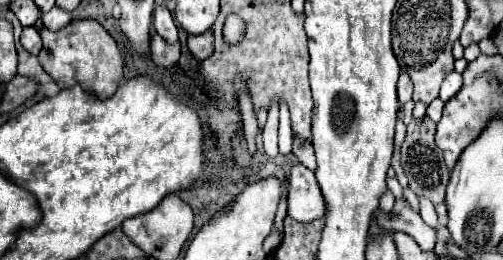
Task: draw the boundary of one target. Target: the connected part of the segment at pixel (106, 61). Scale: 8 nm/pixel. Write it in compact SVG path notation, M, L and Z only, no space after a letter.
M75 20L59 32L41 28L39 34L43 38L43 52L39 56L41 66L59 84L59 88L71 88L79 84L83 90L93 92L99 98L109 98L115 94L123 80L123 58L115 40L99 22Z

